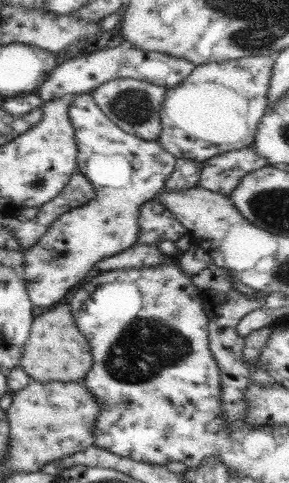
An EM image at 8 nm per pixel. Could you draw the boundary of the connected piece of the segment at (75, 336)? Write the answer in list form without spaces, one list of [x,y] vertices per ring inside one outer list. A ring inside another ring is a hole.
[[[68,303],[59,304],[52,311],[35,317],[25,344],[20,367],[36,381],[82,382],[92,368],[92,349],[84,338]]]

